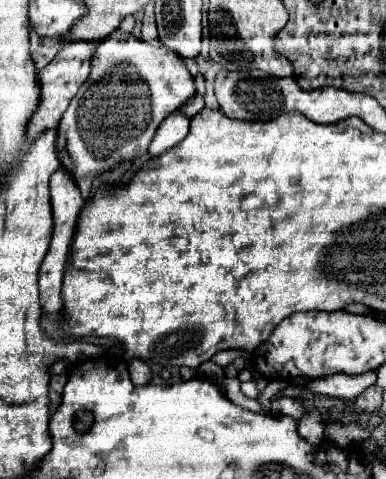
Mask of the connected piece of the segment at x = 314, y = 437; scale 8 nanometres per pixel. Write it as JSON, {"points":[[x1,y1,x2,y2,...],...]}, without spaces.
{"points":[[305,403,305,407,309,409,309,415,305,415,299,425,297,425,297,433,299,437,303,437,305,441,309,441,313,447,319,447,323,441,323,425,321,425,321,415,319,411,311,405]]}

